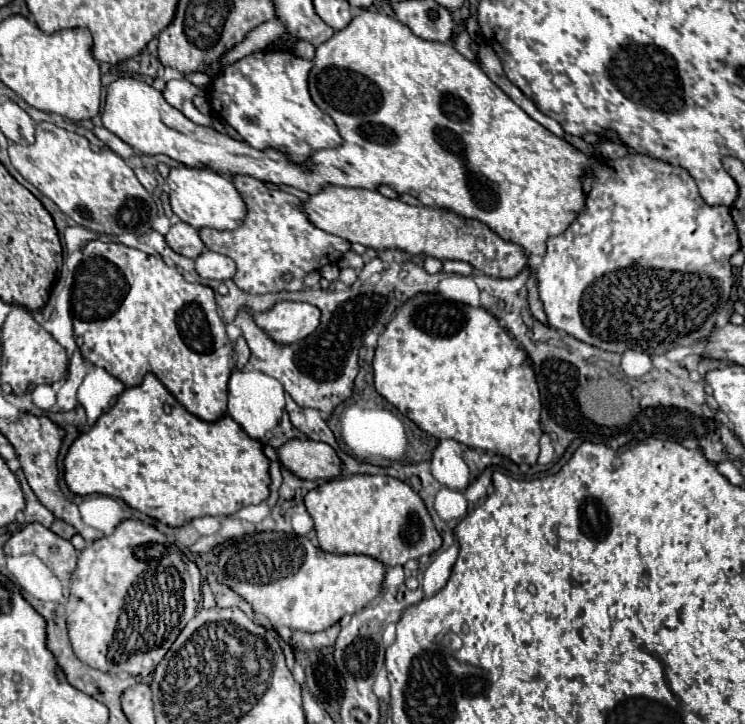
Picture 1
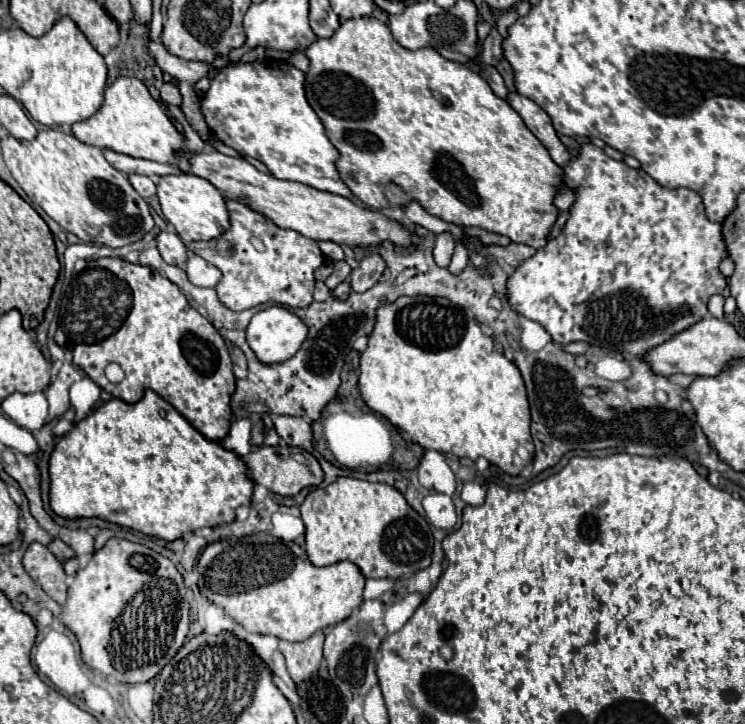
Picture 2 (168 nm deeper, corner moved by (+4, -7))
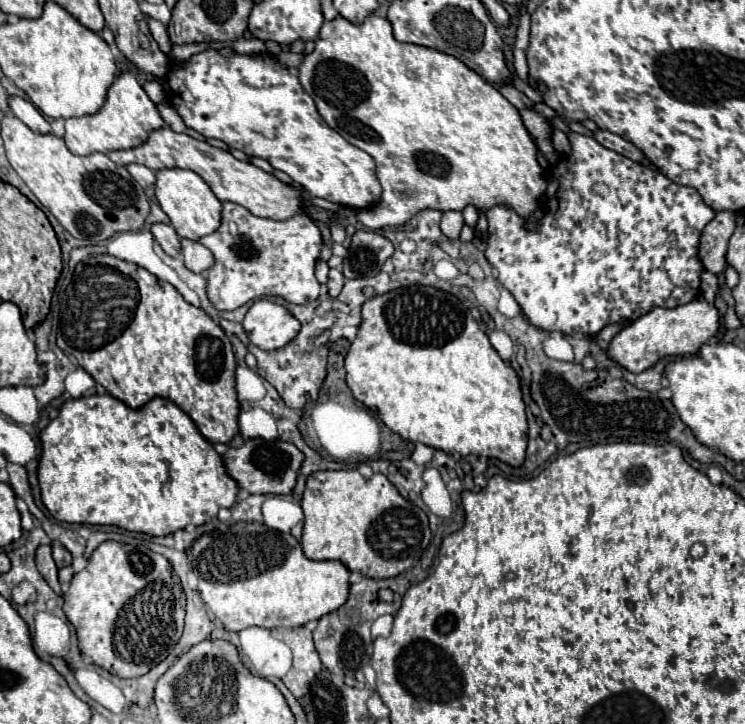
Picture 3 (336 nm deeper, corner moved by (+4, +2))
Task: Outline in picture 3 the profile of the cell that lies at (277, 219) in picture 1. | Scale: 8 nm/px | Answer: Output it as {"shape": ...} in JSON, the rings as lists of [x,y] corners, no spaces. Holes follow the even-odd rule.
{"shape":[[[224,203],[222,209],[222,225],[212,233],[200,239],[202,245],[206,245],[216,263],[208,269],[208,297],[212,305],[220,311],[232,311],[240,305],[254,301],[258,297],[282,297],[290,303],[310,303],[316,301],[320,295],[320,283],[314,277],[314,265],[320,257],[322,249],[322,235],[316,223],[308,215],[294,215],[286,221],[274,221],[274,219],[262,219],[252,215],[246,207],[238,203]]]}

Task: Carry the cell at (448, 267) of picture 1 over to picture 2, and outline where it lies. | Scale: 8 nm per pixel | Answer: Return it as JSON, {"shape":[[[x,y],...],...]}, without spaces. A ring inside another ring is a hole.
{"shape":[[[456,242],[456,250],[454,250],[454,256],[452,256],[452,262],[450,262],[448,270],[450,270],[452,274],[460,274],[460,272],[468,266],[468,262],[470,262],[470,252],[468,252],[468,248],[466,248],[462,242]]]}

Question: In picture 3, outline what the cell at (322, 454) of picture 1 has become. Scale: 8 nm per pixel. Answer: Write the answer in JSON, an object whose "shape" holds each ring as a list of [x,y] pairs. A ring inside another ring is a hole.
{"shape":[[[246,439],[240,447],[230,447],[224,453],[224,467],[228,475],[238,483],[240,489],[248,489],[250,493],[292,493],[302,463],[304,453],[298,451],[296,445],[280,439],[272,443],[264,439]]]}

